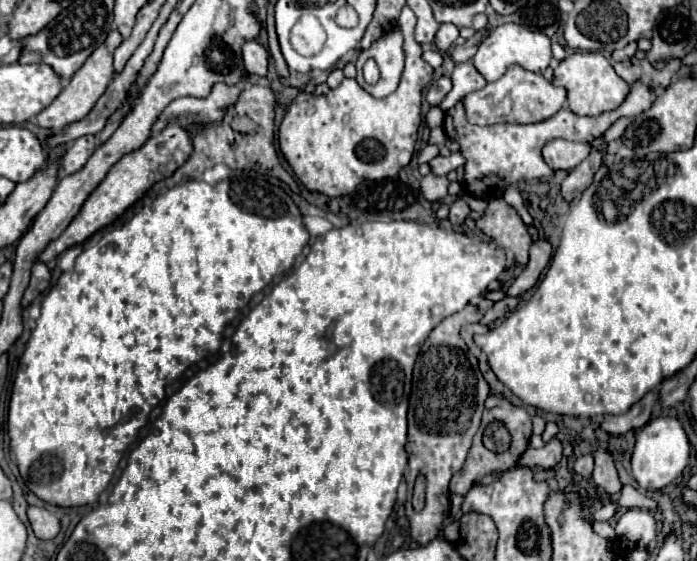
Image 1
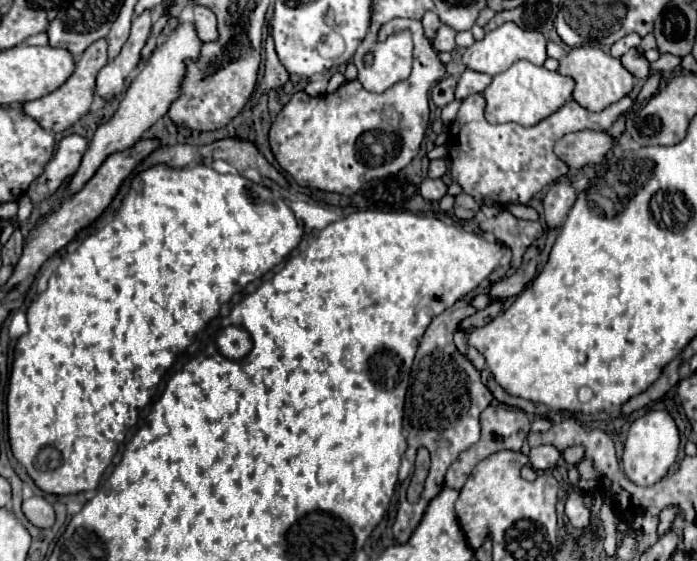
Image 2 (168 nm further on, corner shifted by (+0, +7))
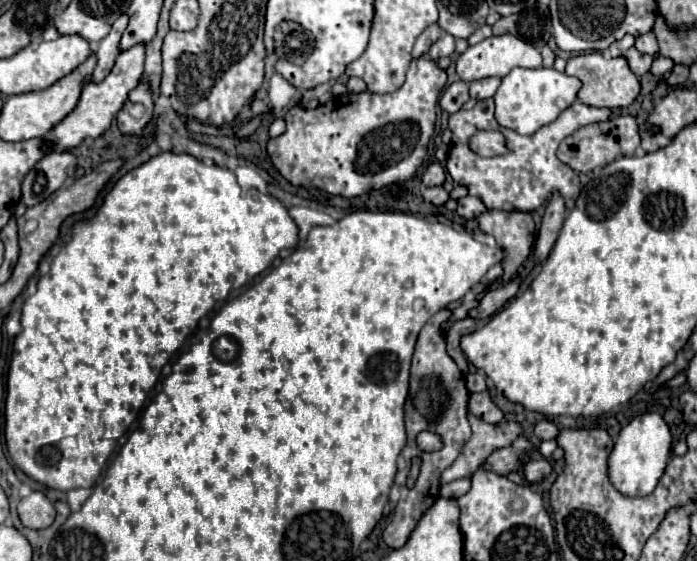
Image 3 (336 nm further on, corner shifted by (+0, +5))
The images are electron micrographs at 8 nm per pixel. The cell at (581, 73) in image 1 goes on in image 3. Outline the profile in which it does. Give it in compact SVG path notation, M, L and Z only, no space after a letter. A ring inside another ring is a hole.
M579 53L567 61L565 73L577 77L583 83L577 97L579 97L579 101L583 101L585 105L591 105L591 107L609 107L609 109L629 107L641 89L639 79L631 73L625 57L615 57L615 59L605 61L605 57L601 53Z

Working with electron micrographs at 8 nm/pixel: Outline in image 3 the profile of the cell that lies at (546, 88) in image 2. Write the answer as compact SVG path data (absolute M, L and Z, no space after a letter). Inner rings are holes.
M513 69L509 75L501 79L501 85L495 93L495 117L501 127L513 129L519 135L533 135L539 127L549 125L565 111L575 99L577 91L581 89L581 81L577 77L569 77L555 69Z

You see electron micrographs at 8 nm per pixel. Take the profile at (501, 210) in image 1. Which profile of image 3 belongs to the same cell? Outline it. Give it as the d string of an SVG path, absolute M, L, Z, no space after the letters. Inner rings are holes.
M485 211L479 217L479 229L483 233L491 233L497 239L497 245L503 247L507 259L503 261L503 279L513 279L535 243L533 217L523 211Z

